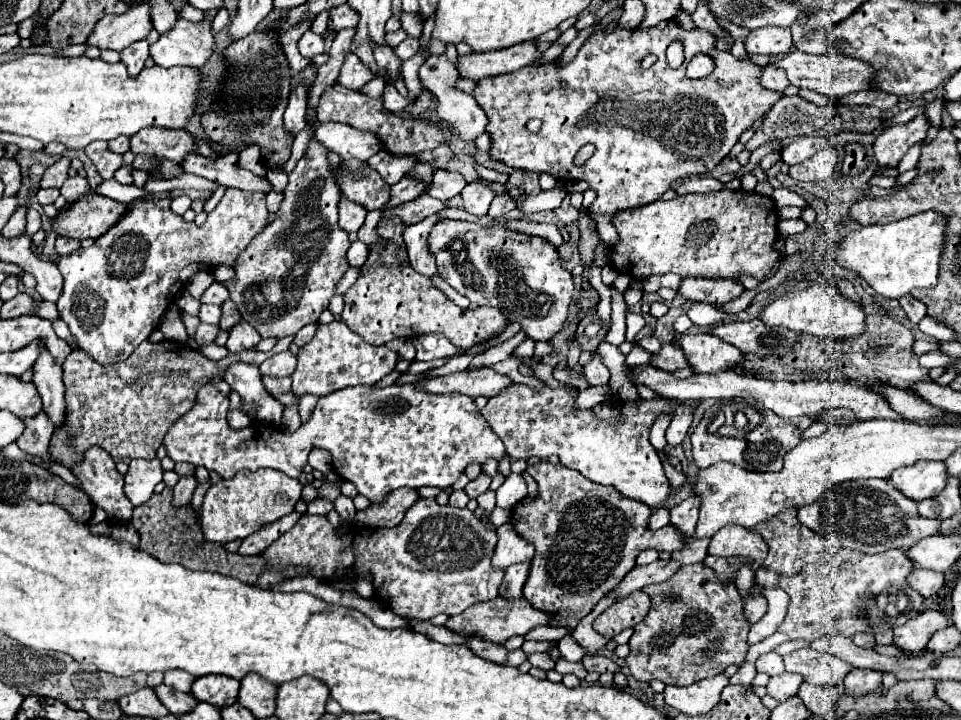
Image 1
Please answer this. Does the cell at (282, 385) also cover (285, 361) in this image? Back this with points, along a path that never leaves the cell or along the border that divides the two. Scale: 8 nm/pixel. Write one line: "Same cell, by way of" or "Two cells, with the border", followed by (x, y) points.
Two cells, with the border (261, 375), (268, 375), (271, 377), (278, 378), (291, 377)

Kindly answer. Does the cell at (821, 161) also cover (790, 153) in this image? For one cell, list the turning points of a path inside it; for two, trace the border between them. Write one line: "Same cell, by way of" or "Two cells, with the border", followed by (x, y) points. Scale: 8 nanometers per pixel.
Two cells, with the border (790, 166), (804, 162), (804, 160), (809, 160), (816, 152), (821, 152), (824, 148), (829, 147)

